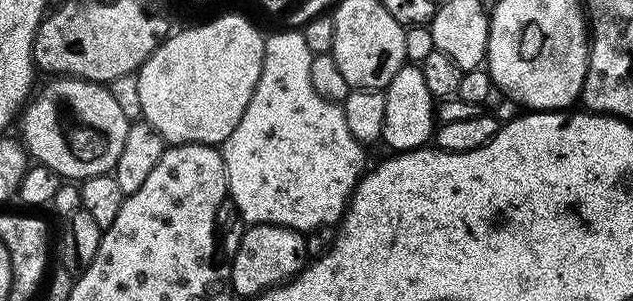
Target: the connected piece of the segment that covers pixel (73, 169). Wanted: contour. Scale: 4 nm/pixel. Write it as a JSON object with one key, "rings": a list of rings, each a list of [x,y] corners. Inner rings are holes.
{"rings":[[[55,76],[47,81],[51,82],[38,87],[17,122],[17,134],[28,155],[63,180],[112,173],[129,125],[122,104],[107,91],[110,89],[106,85],[87,82],[84,78]]]}

